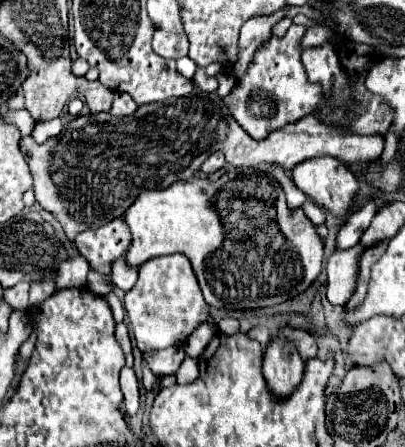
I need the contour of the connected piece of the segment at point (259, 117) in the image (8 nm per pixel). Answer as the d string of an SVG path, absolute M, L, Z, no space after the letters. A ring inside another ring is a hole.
M293 24L283 38L271 36L271 40L257 50L245 76L235 84L231 94L225 96L233 118L237 118L239 126L255 140L263 140L269 132L323 108L323 90L317 90L317 86L309 82L301 62L299 44L303 34L305 26Z

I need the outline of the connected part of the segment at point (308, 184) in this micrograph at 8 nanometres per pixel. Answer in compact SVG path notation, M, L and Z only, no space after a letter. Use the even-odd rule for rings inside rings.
M329 156L313 158L313 160L297 164L291 170L291 178L299 186L299 190L303 190L319 208L327 210L329 214L333 214L337 218L343 218L347 214L347 210L351 208L351 204L357 196L357 190L359 190L357 176L343 162L337 162L335 158L329 158Z

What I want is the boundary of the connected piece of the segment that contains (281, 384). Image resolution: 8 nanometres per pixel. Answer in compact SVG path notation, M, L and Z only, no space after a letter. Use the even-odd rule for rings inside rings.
M275 338L263 358L263 378L275 398L287 398L301 384L305 362L285 338Z

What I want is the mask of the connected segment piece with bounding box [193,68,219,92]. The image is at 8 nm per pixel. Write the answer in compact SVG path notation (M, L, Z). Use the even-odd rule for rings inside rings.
M199 68L199 70L197 70L197 74L195 74L193 82L195 82L195 84L201 88L201 90L205 90L205 92L215 92L215 90L219 88L219 82L217 82L217 78L207 78L203 68Z

